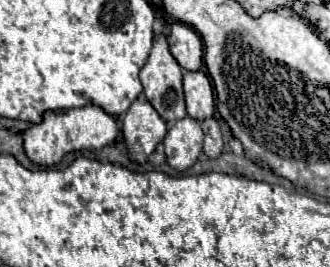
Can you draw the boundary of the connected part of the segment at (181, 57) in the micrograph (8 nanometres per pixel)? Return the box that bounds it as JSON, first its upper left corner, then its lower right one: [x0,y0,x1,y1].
[168,22,204,72]

